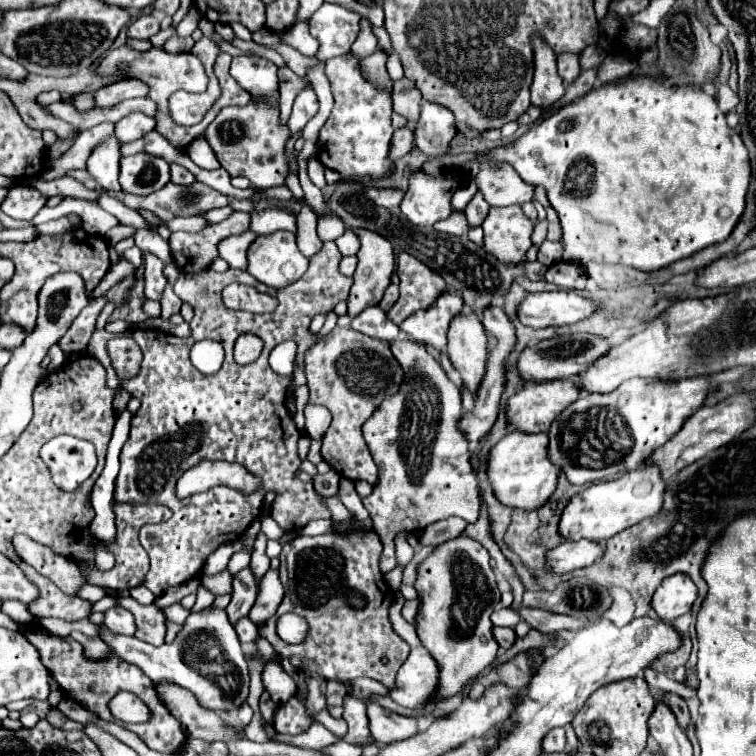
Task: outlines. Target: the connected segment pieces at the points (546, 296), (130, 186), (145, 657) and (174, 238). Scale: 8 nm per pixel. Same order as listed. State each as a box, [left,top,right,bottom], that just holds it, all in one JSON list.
[[518,292,594,328],[120,152,170,194],[98,606,250,712],[168,212,250,272]]

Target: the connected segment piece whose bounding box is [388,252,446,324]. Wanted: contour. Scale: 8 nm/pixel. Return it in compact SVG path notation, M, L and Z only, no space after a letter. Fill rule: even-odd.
M406 252L398 254L396 274L400 276L400 298L388 310L390 320L396 324L402 324L418 310L428 308L446 286L446 282L436 272Z

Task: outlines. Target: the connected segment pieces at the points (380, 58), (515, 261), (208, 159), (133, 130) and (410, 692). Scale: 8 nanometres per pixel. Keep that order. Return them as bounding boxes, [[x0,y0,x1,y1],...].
[[360,50,392,94],[482,206,534,266],[187,140,221,170],[116,112,156,142],[390,594,440,708]]

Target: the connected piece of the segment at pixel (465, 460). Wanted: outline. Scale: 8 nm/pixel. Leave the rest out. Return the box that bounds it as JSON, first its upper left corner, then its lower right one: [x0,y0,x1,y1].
[364,340,480,572]

